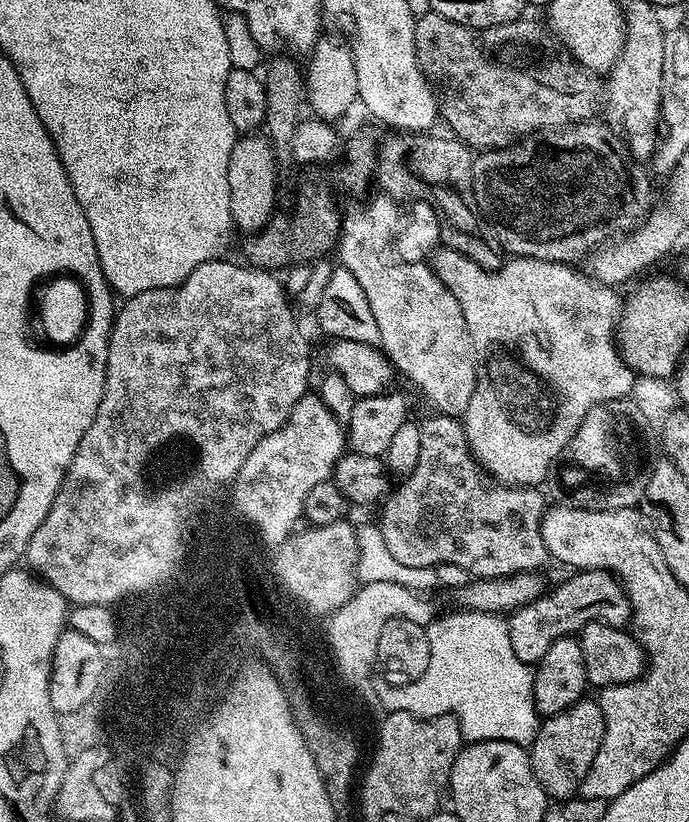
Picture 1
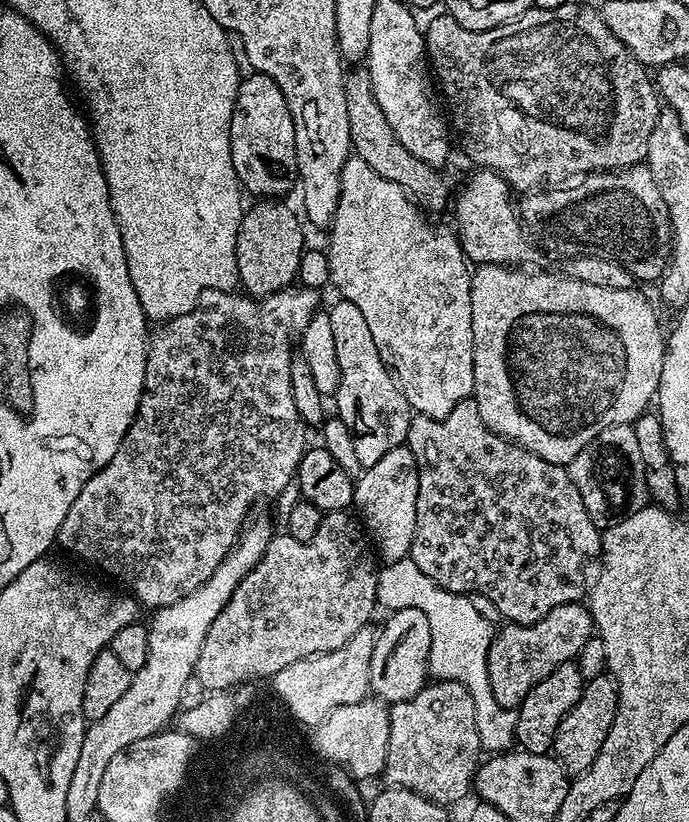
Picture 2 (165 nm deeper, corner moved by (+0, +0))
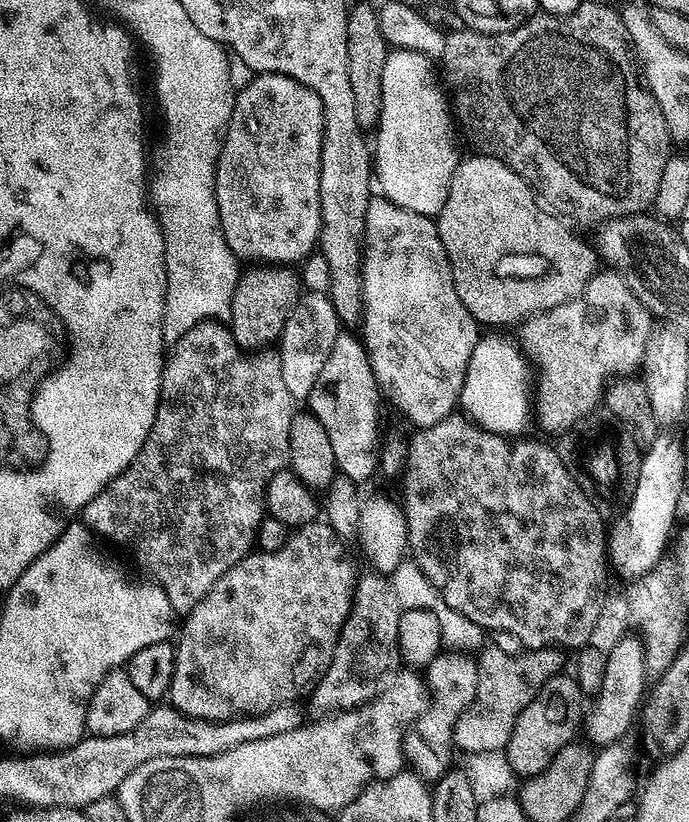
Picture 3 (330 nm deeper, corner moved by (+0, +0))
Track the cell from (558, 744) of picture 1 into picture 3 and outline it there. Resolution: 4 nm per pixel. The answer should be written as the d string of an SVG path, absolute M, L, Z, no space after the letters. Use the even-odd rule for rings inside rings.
M631 635L622 637L613 648L607 649L606 674L602 678L602 686L598 694L587 709L586 719L582 724L583 731L585 733L588 731L587 739L596 746L607 746L623 741L632 719L635 716L637 719L638 709L646 696L644 679L649 679L650 673L647 664L644 663L644 641L639 635ZM640 699L642 699L641 704ZM636 707L638 707L637 712Z

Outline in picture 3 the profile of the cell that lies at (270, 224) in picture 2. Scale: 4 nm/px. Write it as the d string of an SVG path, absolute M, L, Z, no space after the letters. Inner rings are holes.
M252 266L243 273L236 283L232 299L230 327L232 337L245 350L264 350L271 342L279 341L282 330L286 326L286 318L294 310L294 306L302 295L300 274L292 266Z

